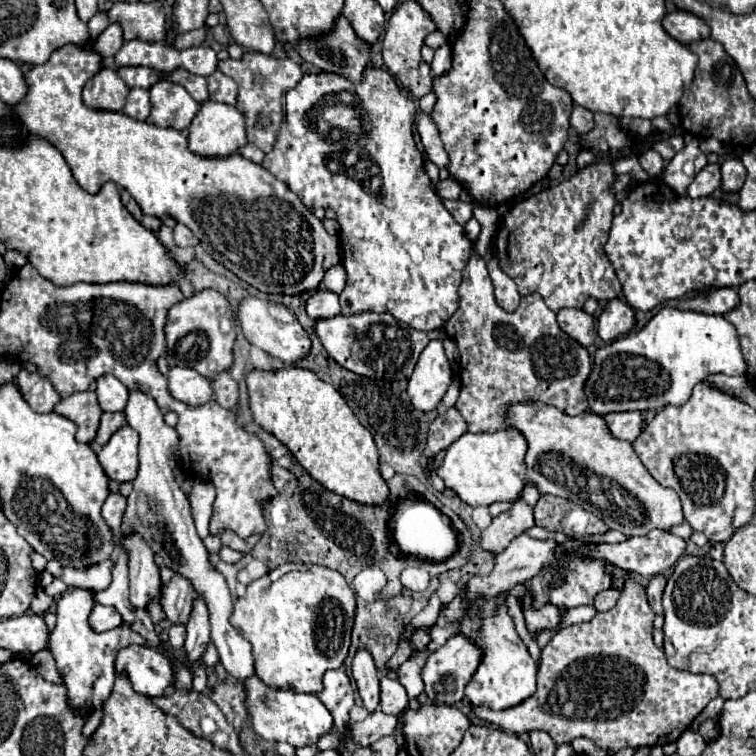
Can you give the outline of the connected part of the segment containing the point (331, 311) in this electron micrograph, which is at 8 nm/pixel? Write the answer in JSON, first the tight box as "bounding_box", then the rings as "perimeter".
{"bounding_box":[306,291,340,321],"perimeter":[[[314,291],[306,303],[306,313],[312,321],[330,319],[334,315],[340,315],[338,295],[330,293],[330,291]]]}

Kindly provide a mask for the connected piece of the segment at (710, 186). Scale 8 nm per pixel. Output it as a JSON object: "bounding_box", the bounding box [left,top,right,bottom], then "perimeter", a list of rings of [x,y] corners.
{"bounding_box":[686,165,720,199],"perimeter":[[[706,165],[696,177],[694,181],[688,185],[686,193],[692,199],[700,199],[700,197],[708,197],[712,195],[714,189],[720,187],[720,167],[718,165]]]}

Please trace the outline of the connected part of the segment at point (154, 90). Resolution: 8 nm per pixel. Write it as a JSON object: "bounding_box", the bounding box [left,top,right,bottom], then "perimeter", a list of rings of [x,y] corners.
{"bounding_box":[150,79,200,131],"perimeter":[[[160,79],[150,87],[150,103],[150,123],[158,127],[174,127],[180,131],[184,131],[200,111],[200,103],[196,103],[180,83],[172,83],[168,79]]]}

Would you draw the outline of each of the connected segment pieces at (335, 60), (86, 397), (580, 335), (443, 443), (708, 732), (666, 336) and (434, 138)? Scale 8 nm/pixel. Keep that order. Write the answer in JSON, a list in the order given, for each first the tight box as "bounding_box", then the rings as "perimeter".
[{"bounding_box":[294,15,370,83],"perimeter":[[[338,15],[338,19],[334,21],[334,27],[328,33],[316,35],[314,39],[298,39],[298,41],[294,41],[294,49],[298,51],[298,55],[306,63],[310,63],[310,65],[314,65],[314,67],[318,67],[322,71],[344,75],[346,79],[350,79],[354,83],[362,81],[362,71],[366,69],[368,59],[370,59],[370,47],[356,37],[352,25],[348,23],[348,19],[344,15]]]},{"bounding_box":[54,391,102,443],"perimeter":[[[92,391],[74,393],[66,399],[62,399],[54,407],[54,411],[68,417],[70,421],[74,421],[78,425],[76,439],[80,443],[92,443],[96,439],[96,433],[100,427],[100,417],[102,417],[102,409],[98,407],[96,393],[92,393]]]},{"bounding_box":[558,309,594,347],"perimeter":[[[562,309],[558,311],[558,325],[564,333],[576,339],[580,345],[588,347],[594,343],[594,317],[582,309]]]},{"bounding_box":[424,407,468,459],"perimeter":[[[456,407],[446,409],[442,415],[438,415],[430,423],[426,449],[424,449],[424,459],[432,459],[438,451],[446,449],[452,441],[456,441],[466,431],[468,431],[468,427],[466,427],[466,421],[462,419],[460,411]]]},{"bounding_box":[698,719,718,741],"perimeter":[[[706,719],[702,721],[698,733],[706,739],[706,741],[712,741],[716,735],[718,735],[718,725],[716,725],[716,719]]]},{"bounding_box":[586,307,746,415],"perimeter":[[[662,307],[642,331],[628,333],[596,351],[594,369],[586,381],[586,397],[596,415],[662,409],[668,403],[686,403],[694,385],[712,373],[746,375],[734,327],[722,315]]]},{"bounding_box":[416,111,448,167],"perimeter":[[[418,111],[416,127],[418,127],[418,133],[422,137],[428,159],[438,167],[448,167],[448,155],[444,151],[444,145],[440,141],[440,135],[438,135],[438,129],[436,129],[436,125],[432,121],[432,115],[424,113],[424,111]]]}]

